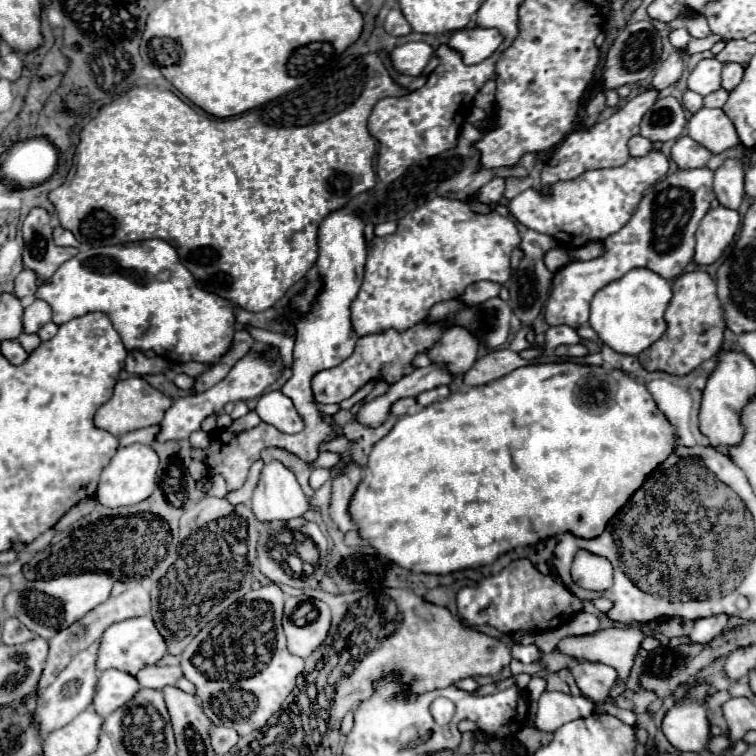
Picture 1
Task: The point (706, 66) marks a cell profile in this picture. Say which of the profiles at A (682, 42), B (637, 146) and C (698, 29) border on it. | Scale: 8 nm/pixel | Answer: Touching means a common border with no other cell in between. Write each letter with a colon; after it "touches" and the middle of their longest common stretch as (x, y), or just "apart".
A: apart
B: apart
C: apart

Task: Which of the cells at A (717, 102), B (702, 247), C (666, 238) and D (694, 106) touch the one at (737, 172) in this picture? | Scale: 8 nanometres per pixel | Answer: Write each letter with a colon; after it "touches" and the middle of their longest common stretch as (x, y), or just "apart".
A: apart
B: touches (729, 208)
C: touches (712, 185)
D: apart

